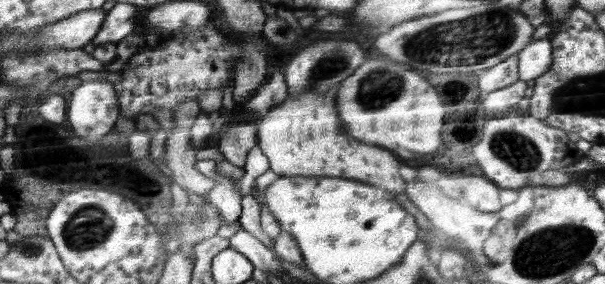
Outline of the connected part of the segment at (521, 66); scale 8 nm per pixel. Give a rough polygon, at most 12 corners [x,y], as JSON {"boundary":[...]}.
{"boundary":[[548,38],[531,41],[518,55],[518,72],[528,83],[554,62]]}

